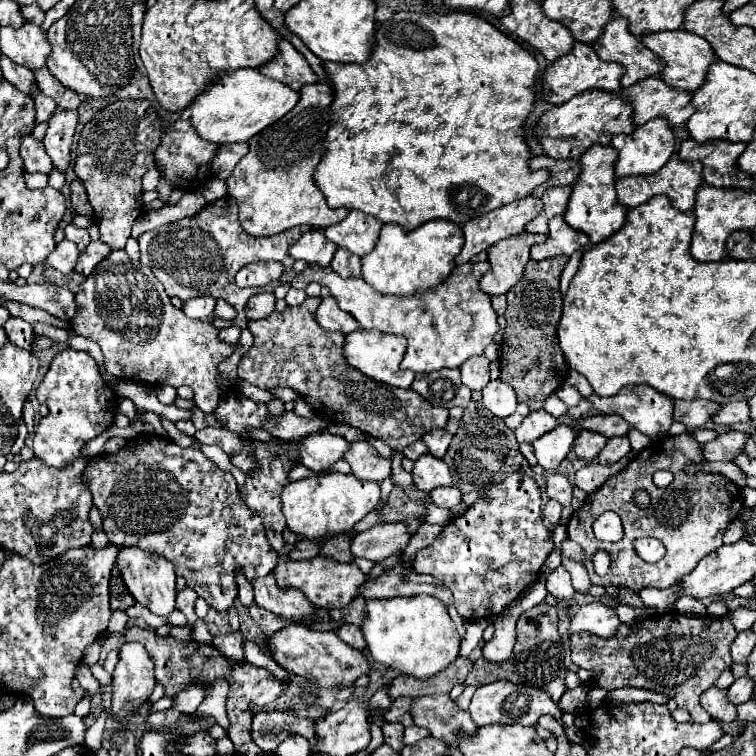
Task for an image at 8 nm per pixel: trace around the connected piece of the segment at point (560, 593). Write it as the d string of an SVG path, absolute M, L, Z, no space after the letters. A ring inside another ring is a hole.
M560 564L556 570L552 570L546 578L546 588L552 596L556 598L572 598L574 588L570 584L570 576L566 572L566 568Z

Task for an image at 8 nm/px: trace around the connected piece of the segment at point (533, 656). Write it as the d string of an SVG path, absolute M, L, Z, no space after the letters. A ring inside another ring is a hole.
M542 602L528 612L522 612L522 616L518 618L516 630L518 630L518 638L516 638L516 646L514 646L512 656L500 664L478 658L474 662L474 668L470 670L464 686L476 686L478 688L478 686L488 684L488 682L508 680L508 682L516 682L516 684L524 684L524 686L538 686L556 702L566 690L566 686L564 686L564 674L566 674L564 644L562 644L562 638L558 634L556 608Z

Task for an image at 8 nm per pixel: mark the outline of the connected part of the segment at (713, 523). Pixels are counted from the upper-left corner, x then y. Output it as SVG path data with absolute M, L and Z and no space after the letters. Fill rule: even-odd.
M686 430L680 436L664 436L662 440L654 440L648 448L638 452L636 458L622 472L606 480L596 492L592 492L584 500L584 504L572 514L568 522L568 538L584 548L586 552L584 566L588 570L592 584L600 584L604 588L622 584L634 592L638 592L644 586L668 588L676 584L682 576L692 572L698 560L702 560L704 556L722 546L722 536L728 524L740 516L744 508L744 498L742 490L722 474L704 470L696 474L684 472L684 466L704 462L706 462L704 450L690 430ZM656 470L670 470L674 474L672 484L666 488L654 486L652 474ZM640 490L646 490L650 496L650 506L646 508L634 502L634 494ZM606 510L616 512L624 524L624 538L616 544L600 542L592 534L592 522ZM638 536L654 536L660 542L664 542L666 556L656 564L644 562L632 548L632 540L636 540ZM598 550L604 550L610 556L610 572L604 578L600 578L592 566L594 552Z

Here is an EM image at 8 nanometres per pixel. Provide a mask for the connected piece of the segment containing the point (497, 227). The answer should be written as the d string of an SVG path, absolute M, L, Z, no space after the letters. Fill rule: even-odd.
M528 196L528 198L516 200L516 202L510 202L510 204L502 206L502 208L496 208L496 210L492 210L492 212L480 216L480 218L468 220L468 222L462 226L466 242L464 242L462 252L456 256L456 266L468 264L476 254L488 250L488 248L494 246L496 242L506 240L506 238L510 238L510 236L516 236L516 234L524 232L524 226L526 226L528 222L532 222L532 220L540 214L540 210L542 210L542 200L536 198L536 196Z

